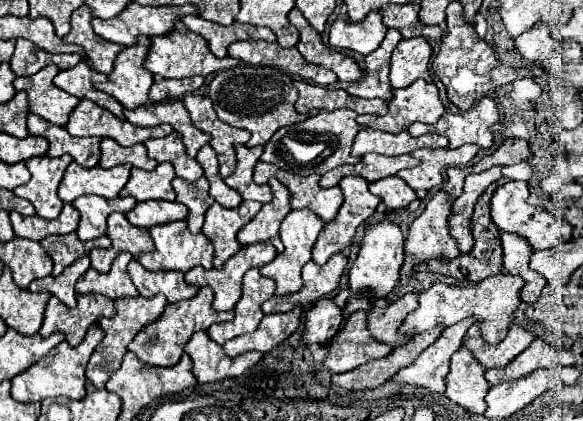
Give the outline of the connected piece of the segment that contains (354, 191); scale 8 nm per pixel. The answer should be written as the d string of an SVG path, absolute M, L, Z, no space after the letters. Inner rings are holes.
M345 176L345 178L339 182L339 188L341 188L343 194L345 194L345 202L343 202L343 206L339 208L337 218L335 218L333 222L325 224L323 232L321 232L319 238L317 238L317 244L313 246L313 262L319 264L319 266L323 266L333 254L343 252L345 248L351 246L351 240L353 240L357 228L375 212L377 204L381 202L377 196L373 196L373 194L369 192L369 182L367 182L365 178L359 178L359 176Z

